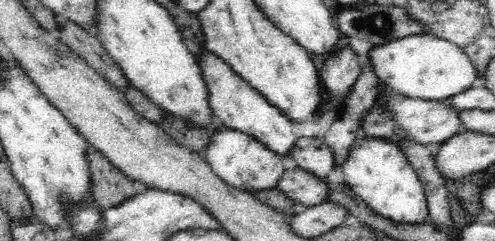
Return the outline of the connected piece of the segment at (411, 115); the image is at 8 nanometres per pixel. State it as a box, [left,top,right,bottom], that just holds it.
[361,90,466,147]

